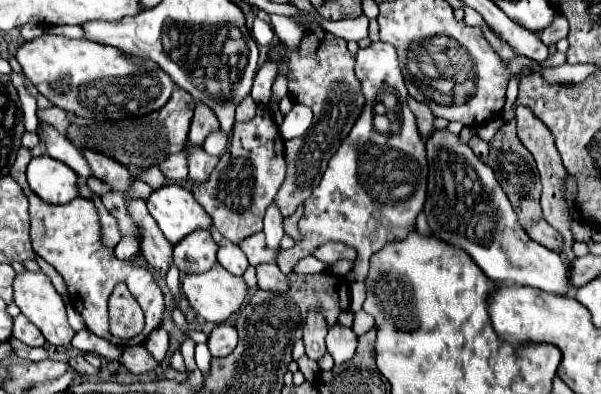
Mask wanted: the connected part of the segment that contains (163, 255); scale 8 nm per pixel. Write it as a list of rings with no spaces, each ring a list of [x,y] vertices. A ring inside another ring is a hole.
[[[129,199],[127,209],[129,209],[131,217],[135,219],[135,223],[139,225],[139,229],[141,229],[141,253],[143,253],[145,261],[149,263],[149,267],[153,271],[157,271],[161,277],[165,277],[169,267],[171,267],[173,245],[159,231],[157,223],[153,221],[153,217],[147,211],[145,201]]]

